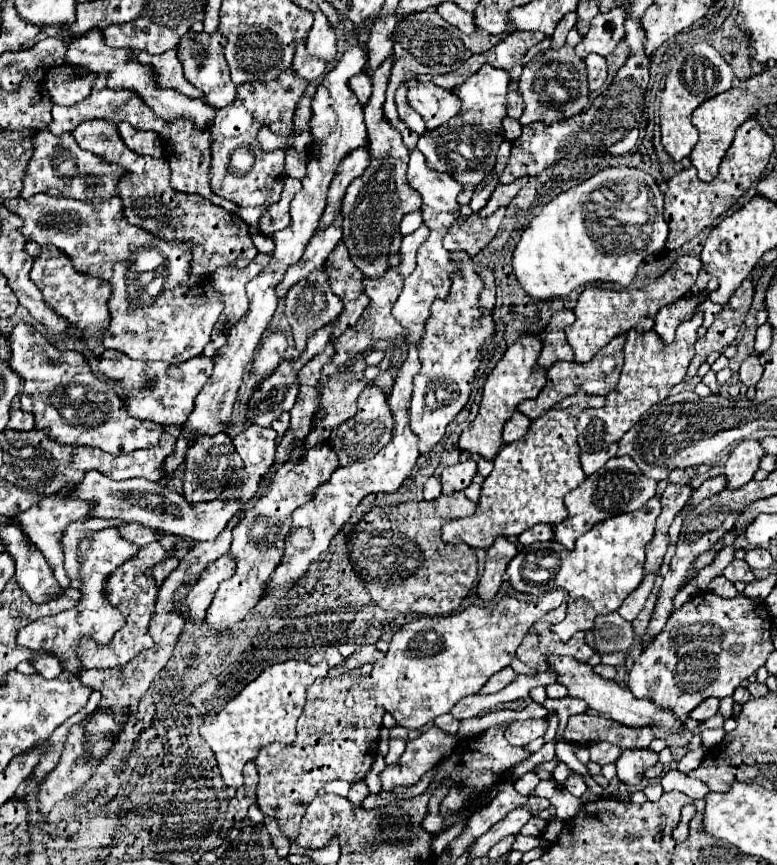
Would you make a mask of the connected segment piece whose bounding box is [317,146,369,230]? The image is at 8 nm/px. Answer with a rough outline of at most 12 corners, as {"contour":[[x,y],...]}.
{"contour":[[367,146],[353,150],[335,174],[327,210],[317,230],[325,230],[341,212],[347,186],[369,162]]}

